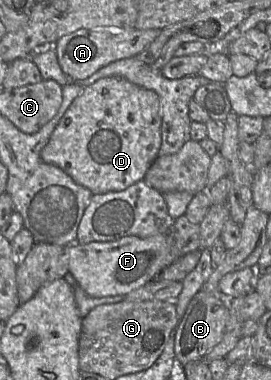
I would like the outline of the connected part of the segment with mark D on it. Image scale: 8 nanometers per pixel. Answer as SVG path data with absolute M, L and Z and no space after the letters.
M105 77L82 89L41 150L42 161L66 172L93 195L122 191L143 180L161 145L158 95L120 77Z

